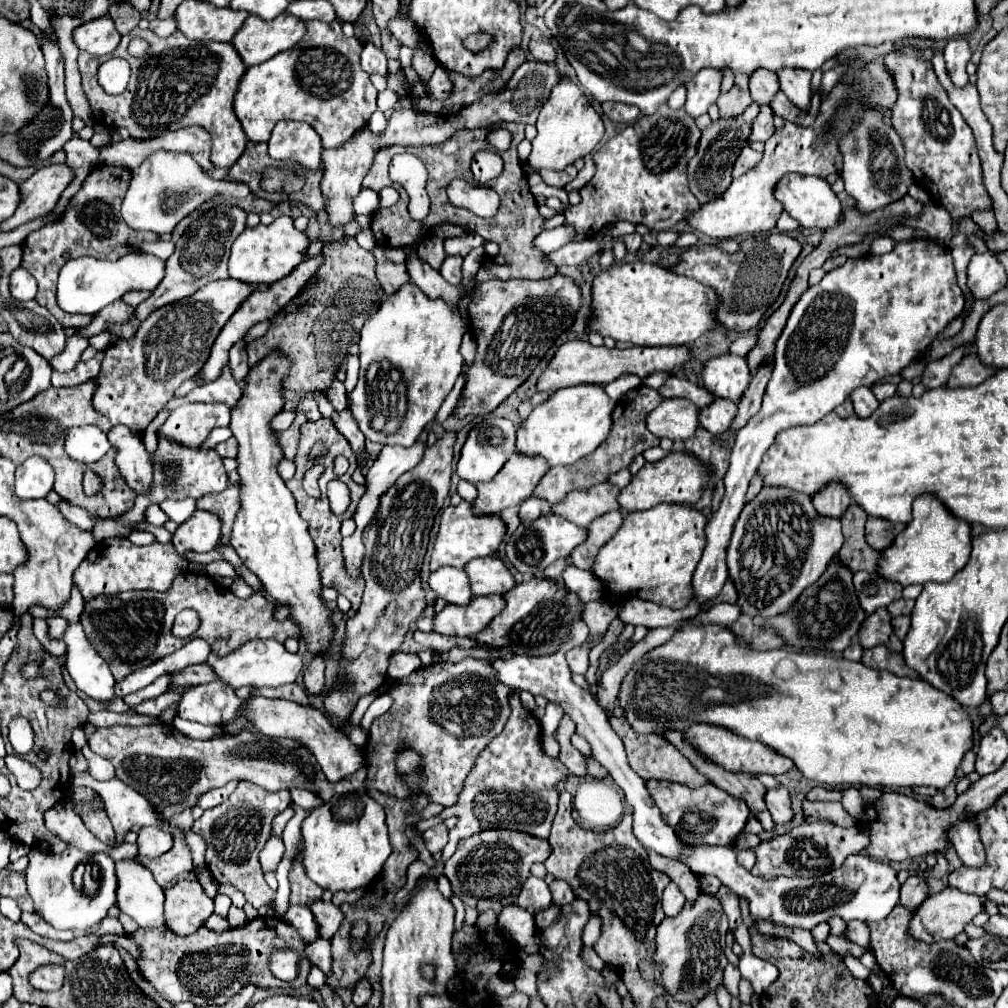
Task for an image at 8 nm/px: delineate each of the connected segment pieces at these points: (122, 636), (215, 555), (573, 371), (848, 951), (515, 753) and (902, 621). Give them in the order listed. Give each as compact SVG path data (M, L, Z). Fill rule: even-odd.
M194 573L176 575L176 581L172 581L170 591L126 591L126 593L118 593L118 595L112 595L112 597L92 599L90 603L86 603L84 613L80 617L80 623L82 623L84 633L90 639L90 643L110 663L110 671L112 671L114 679L122 681L126 675L134 673L136 669L144 669L144 667L156 663L158 659L178 651L186 643L186 641L174 639L172 633L168 633L172 629L174 617L186 607L196 609L200 613L200 621L202 621L200 629L206 629L204 637L210 643L211 649L220 657L234 651L236 647L244 645L250 639L258 639L258 637L268 639L268 637L272 637L272 639L278 639L282 643L286 637L298 637L298 627L290 619L286 619L284 623L276 623L272 619L274 603L268 601L262 593L254 593L248 599L238 599L230 589L220 587L210 575L194 575Z
M217 548L206 553L195 553L189 551L185 554L184 558L188 562L198 562L204 566L213 561L224 560L223 557L218 553Z
M568 341L564 343L556 355L552 357L550 365L538 379L538 391L554 393L562 387L582 385L582 383L612 383L622 375L638 375L640 379L652 375L654 371L666 371L672 373L674 369L684 367L690 363L692 353L688 347L630 347L630 349L618 349L618 347L594 347L588 341Z
M830 935L826 943L828 943L840 957L850 955L850 957L854 957L854 959L860 959L860 957L868 951L866 947L862 947L862 945L858 945L858 943L852 943L850 939L846 939L846 937L836 937L836 935Z
M518 691L512 693L510 697L512 705L512 715L508 723L504 725L502 733L496 735L490 745L482 751L482 755L476 759L466 783L464 791L460 793L458 801L454 807L444 809L444 817L458 815L460 821L454 829L450 829L448 835L448 845L442 851L442 859L446 861L458 841L462 837L470 837L476 831L482 829L516 829L530 833L534 837L548 839L550 835L550 825L556 815L556 803L558 803L558 793L556 793L556 783L568 775L566 767L558 759L550 759L542 755L540 751L540 723L536 717L526 711L518 699ZM482 759L490 759L491 763L482 763ZM500 795L522 795L522 797L534 797L538 801L498 801Z
M904 615L904 617L894 617L892 619L892 627L894 627L894 635L898 639L904 639L906 633L908 633L908 627L910 627L910 617Z

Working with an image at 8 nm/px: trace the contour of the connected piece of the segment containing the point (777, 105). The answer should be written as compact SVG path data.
M778 91L770 103L774 115L778 115L786 121L792 121L792 123L800 123L800 125L812 125L812 121L816 119L816 113L818 113L818 105L820 105L820 95L814 93L810 99L808 111L800 111L800 107L792 107L792 103L784 95L784 91Z

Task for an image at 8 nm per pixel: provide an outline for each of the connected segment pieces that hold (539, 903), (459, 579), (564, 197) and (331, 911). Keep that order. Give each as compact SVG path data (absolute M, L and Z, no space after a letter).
M530 875L522 887L522 893L518 895L518 901L516 901L522 909L528 909L530 913L536 913L544 907L548 907L552 903L552 897L550 897L550 891L548 891L548 885L544 879L538 879L534 875Z
M440 567L430 575L430 587L448 603L464 605L472 601L472 589L468 587L468 575L456 567Z
M534 172L531 175L528 174L527 181L530 191L533 195L543 195L546 198L554 196L559 198L567 207L570 206L568 194L566 193L566 191L564 191L563 188L548 186L543 182L538 172Z
M316 901L310 907L310 911L314 913L314 917L316 917L318 925L320 925L322 939L330 939L336 933L336 929L340 927L342 919L344 919L344 915L342 915L342 911L338 907L334 907L332 903L324 903L324 901Z

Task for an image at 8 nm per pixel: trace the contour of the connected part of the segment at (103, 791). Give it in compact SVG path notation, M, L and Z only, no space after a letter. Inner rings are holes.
M86 771L72 775L72 786L74 787L92 787L100 793L104 799L107 815L114 827L116 833L116 844L124 843L124 835L132 827L160 827L168 829L168 823L160 823L160 815L156 815L156 807L144 799L138 791L122 783L120 779L112 781L97 781Z

